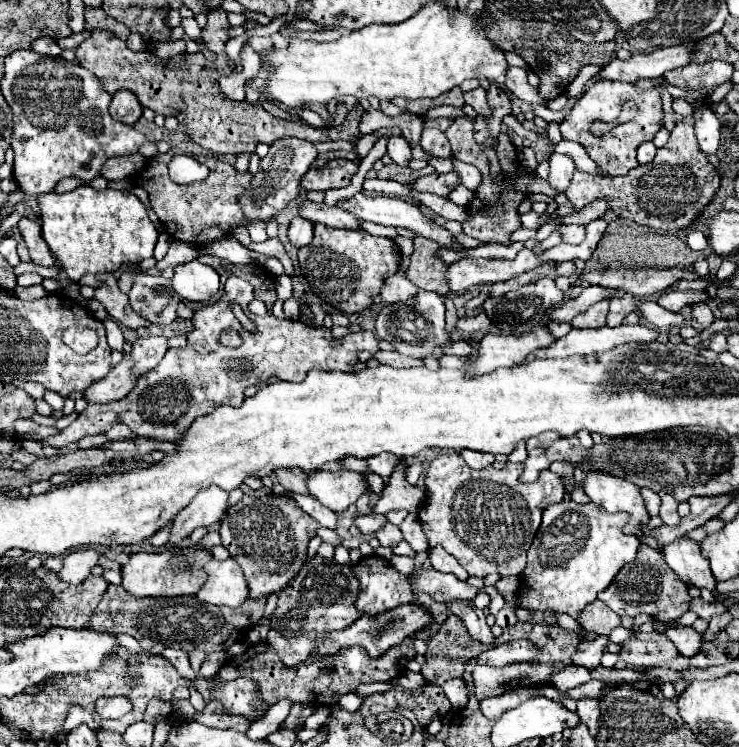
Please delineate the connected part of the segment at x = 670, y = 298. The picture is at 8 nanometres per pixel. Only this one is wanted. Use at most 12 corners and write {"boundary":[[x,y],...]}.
{"boundary":[[702,291],[664,292],[660,306],[680,312],[686,304],[703,302],[708,293]]}

